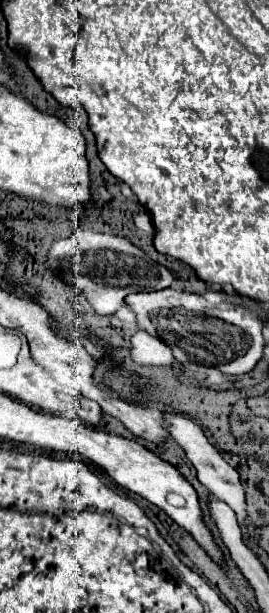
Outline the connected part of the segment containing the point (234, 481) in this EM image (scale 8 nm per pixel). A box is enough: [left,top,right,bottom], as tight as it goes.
[163,410,249,542]

